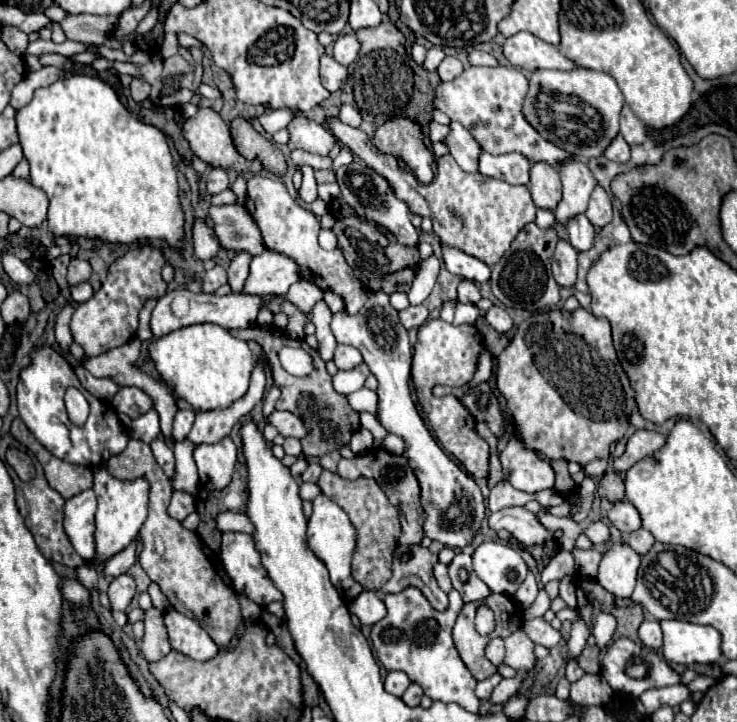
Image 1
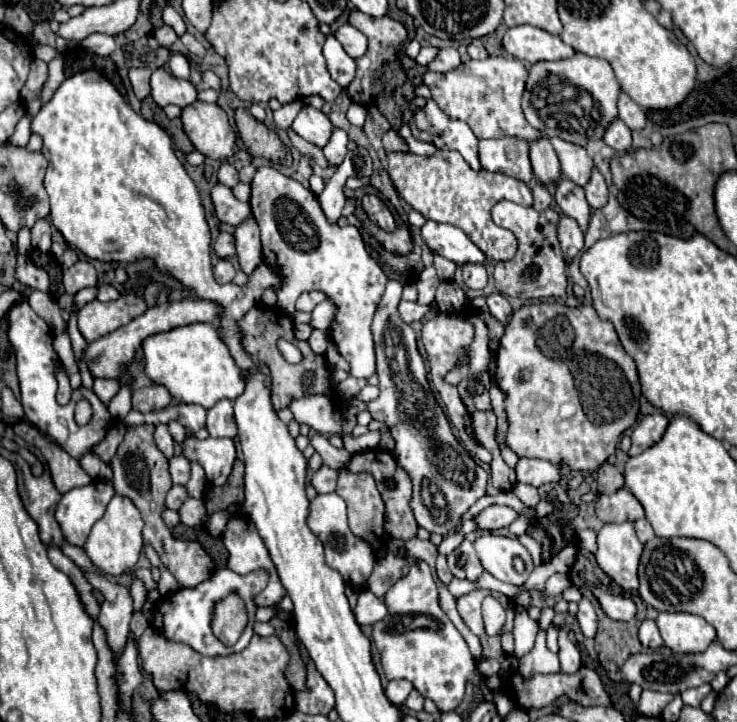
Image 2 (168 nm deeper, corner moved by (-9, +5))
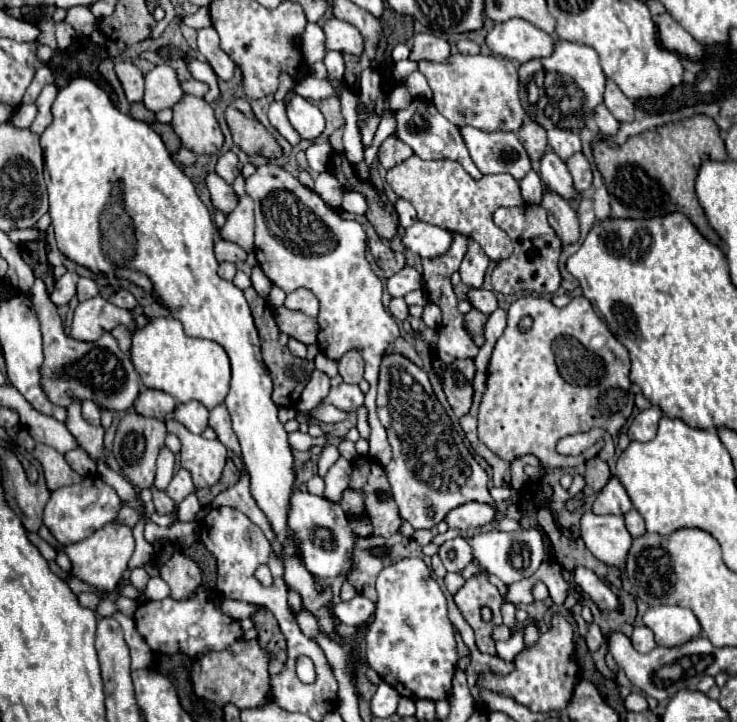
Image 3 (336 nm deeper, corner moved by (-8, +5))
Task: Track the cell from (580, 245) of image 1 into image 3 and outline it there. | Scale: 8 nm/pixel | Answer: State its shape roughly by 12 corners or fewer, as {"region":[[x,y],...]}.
{"region":[[553,151],[539,161],[541,181],[565,201],[575,199],[571,173]]}

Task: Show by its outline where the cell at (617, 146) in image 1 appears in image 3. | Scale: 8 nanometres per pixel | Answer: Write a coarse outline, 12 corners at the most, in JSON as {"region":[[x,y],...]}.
{"region":[[605,105],[595,109],[599,133],[613,137],[619,131],[619,121]]}

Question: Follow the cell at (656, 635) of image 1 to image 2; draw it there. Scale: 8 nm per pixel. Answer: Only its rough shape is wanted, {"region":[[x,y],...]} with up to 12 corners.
{"region":[[642,621],[638,637],[648,649],[664,645],[656,623]]}

